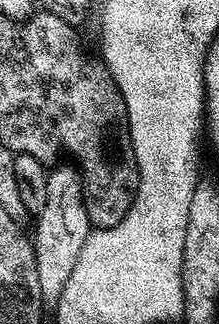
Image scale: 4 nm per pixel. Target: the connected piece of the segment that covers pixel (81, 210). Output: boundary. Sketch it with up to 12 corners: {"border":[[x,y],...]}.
{"border":[[76,168],[48,170],[31,233],[39,295],[59,303],[91,232]]}

